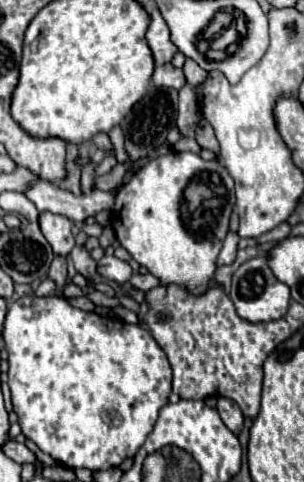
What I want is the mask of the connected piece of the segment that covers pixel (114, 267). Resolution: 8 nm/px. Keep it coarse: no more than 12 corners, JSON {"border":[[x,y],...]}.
{"border":[[105,255],[97,271],[113,283],[131,279],[131,265]]}

